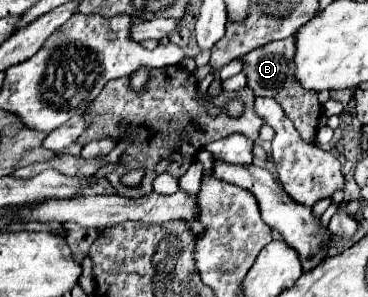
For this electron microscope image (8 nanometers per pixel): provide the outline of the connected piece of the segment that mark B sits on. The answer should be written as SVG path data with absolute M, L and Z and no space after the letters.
M295 37L273 41L273 43L267 43L265 47L249 51L249 55L245 55L245 57L239 57L241 63L243 63L241 71L247 77L247 87L251 87L257 97L273 97L283 107L285 115L293 121L293 125L301 133L301 137L307 143L315 143L315 133L317 133L317 121L319 121L321 105L317 101L317 93L315 91L303 89L293 79L293 71L295 71L293 55L295 55Z

